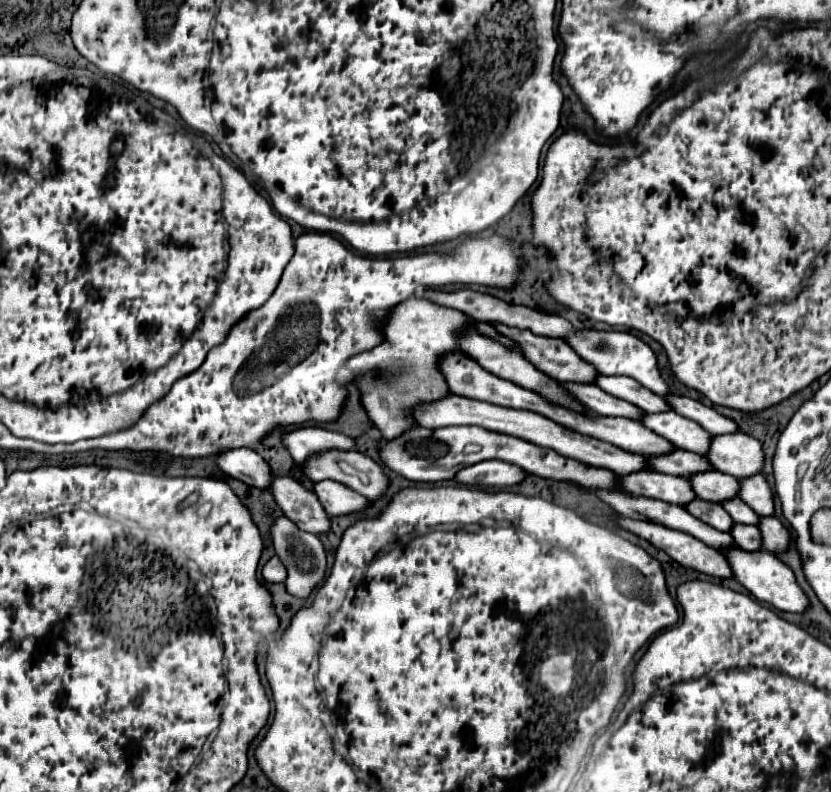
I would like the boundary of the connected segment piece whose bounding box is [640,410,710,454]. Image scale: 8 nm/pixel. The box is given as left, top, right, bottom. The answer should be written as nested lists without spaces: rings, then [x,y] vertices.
[[[646,412],[640,420],[642,426],[650,428],[658,436],[666,438],[672,446],[696,452],[696,454],[706,454],[708,444],[710,444],[710,434],[702,430],[696,422],[682,418],[676,412],[664,412],[664,414],[650,414]]]

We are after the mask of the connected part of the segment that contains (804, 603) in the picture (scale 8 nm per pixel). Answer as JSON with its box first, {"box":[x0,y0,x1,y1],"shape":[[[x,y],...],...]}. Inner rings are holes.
{"box":[722,546,808,612],"shape":[[[730,546],[728,550],[722,550],[722,554],[726,554],[726,560],[730,562],[734,580],[738,580],[742,586],[746,586],[760,602],[766,602],[784,612],[804,612],[808,608],[808,598],[796,584],[794,572],[786,564],[782,564],[776,554],[766,552],[766,550],[746,552],[738,546]]]}

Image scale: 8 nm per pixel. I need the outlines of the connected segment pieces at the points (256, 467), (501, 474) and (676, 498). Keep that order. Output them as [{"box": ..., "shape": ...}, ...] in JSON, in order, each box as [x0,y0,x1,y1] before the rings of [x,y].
[{"box":[214,448,270,488],"shape":[[[238,448],[238,450],[226,450],[226,454],[218,454],[218,458],[214,458],[216,466],[236,478],[242,480],[248,486],[254,488],[270,488],[270,466],[250,448]]]},{"box":[454,460,526,486],"shape":[[[490,460],[490,462],[478,462],[474,466],[462,468],[454,480],[468,486],[512,486],[522,482],[526,472],[514,464],[502,462],[502,460]]]},{"box":[618,470,696,506],"shape":[[[636,470],[636,474],[618,476],[618,486],[632,496],[656,498],[678,506],[684,506],[696,498],[686,478],[660,474],[656,470]]]}]

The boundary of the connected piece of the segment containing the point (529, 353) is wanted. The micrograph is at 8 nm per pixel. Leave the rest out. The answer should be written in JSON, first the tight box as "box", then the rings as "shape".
{"box":[490,322,598,382],"shape":[[[490,322],[490,326],[494,326],[498,330],[498,334],[506,334],[506,338],[510,338],[512,342],[518,344],[522,356],[532,362],[540,372],[548,374],[550,378],[556,378],[560,382],[594,382],[594,378],[598,376],[598,372],[594,370],[594,366],[590,366],[588,362],[584,362],[564,340],[560,338],[542,338],[532,334],[530,330],[514,330],[512,326],[502,326],[498,322]]]}

